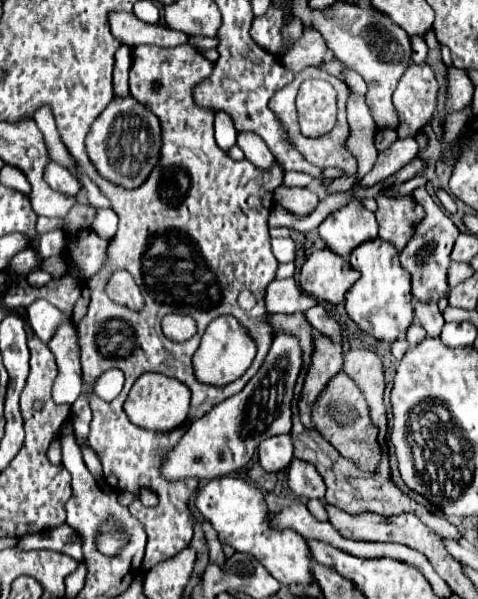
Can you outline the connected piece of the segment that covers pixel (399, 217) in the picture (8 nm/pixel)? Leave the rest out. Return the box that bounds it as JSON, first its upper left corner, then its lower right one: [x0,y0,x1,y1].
[375,194,425,252]

